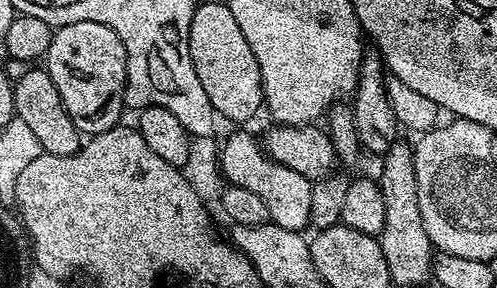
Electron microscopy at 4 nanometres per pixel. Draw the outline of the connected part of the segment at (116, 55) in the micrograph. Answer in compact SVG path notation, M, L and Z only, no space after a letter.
M75 21L71 25L56 28L51 49L47 49L43 60L43 70L51 77L51 81L55 81L55 89L59 89L59 97L82 136L92 137L99 133L107 133L107 129L122 122L121 114L126 114L127 111L125 105L127 53L123 41L119 41L119 37L114 31L107 29L107 25L99 25L95 21Z

